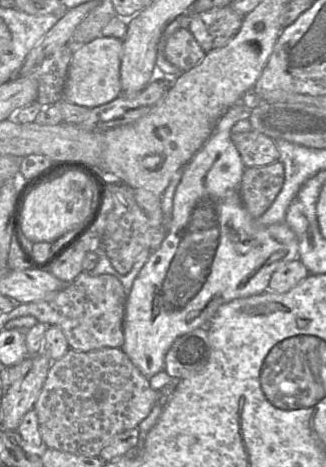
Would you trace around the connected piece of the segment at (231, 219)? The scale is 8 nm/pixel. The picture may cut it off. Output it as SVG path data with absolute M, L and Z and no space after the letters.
M235 104L230 107L217 122L209 139L186 164L174 194L166 235L160 246L150 254L128 294L121 349L147 379L164 370L165 355L176 338L207 327L222 305L264 293L269 289L273 272L299 256L298 238L286 222L263 226L250 215L242 202L240 187L246 167L231 139L231 129L236 122L248 119L248 116L245 106Z

